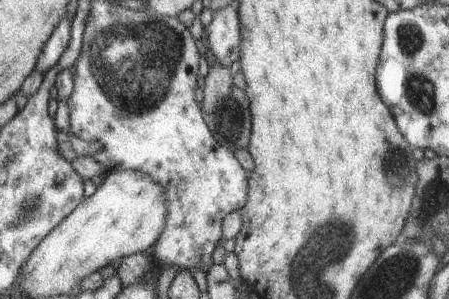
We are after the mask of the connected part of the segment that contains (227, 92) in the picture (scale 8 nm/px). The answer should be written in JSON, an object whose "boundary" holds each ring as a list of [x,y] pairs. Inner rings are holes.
{"boundary":[[[213,63],[207,71],[207,75],[201,81],[203,87],[203,119],[207,121],[213,135],[231,151],[247,149],[249,137],[251,137],[251,111],[245,89],[239,89],[235,85],[235,77],[231,77],[229,67],[221,63]]]}

